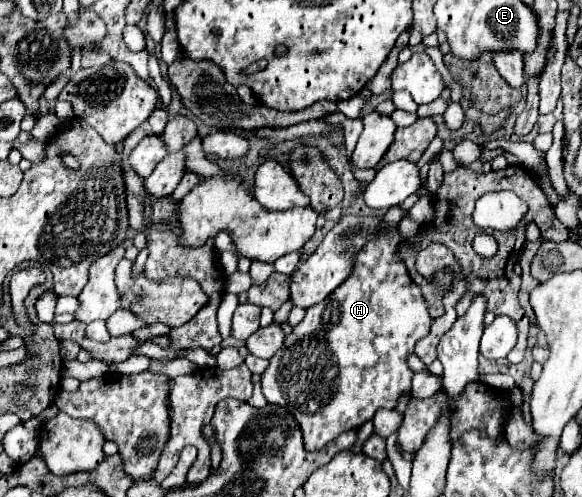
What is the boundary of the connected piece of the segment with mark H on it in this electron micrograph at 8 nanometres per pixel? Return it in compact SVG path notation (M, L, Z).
M392 206L384 224L388 234L374 236L356 256L354 272L342 282L324 302L310 306L304 320L286 336L284 346L272 356L268 370L262 374L262 392L270 404L290 410L302 426L306 450L320 450L338 434L360 428L374 416L378 408L394 408L402 392L410 390L412 370L406 366L406 356L414 352L414 344L430 330L432 318L424 304L420 288L410 280L406 266L396 258L396 246L402 238L398 234L398 220L406 212Z

